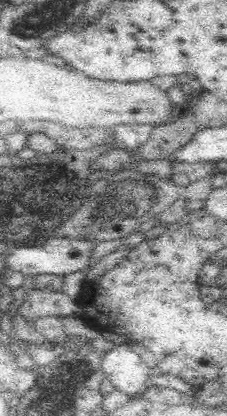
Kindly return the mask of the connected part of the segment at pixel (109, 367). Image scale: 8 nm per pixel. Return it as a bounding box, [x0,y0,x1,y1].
[100,341,151,397]

